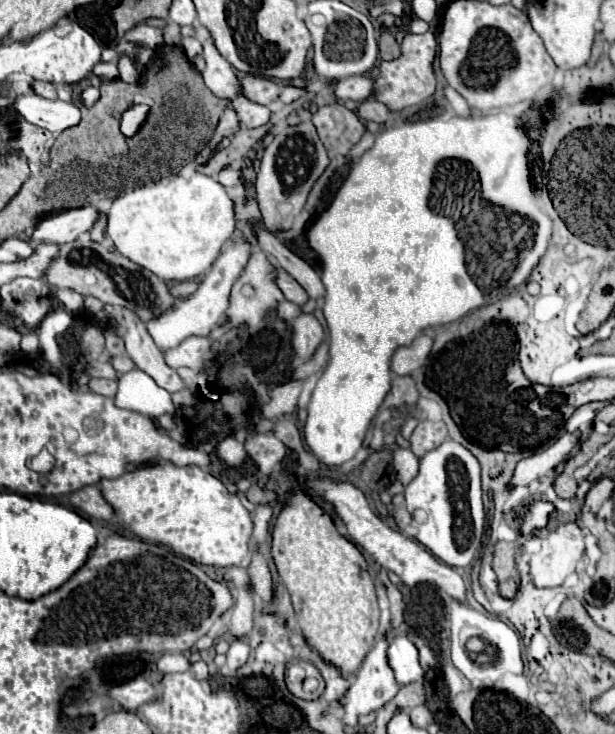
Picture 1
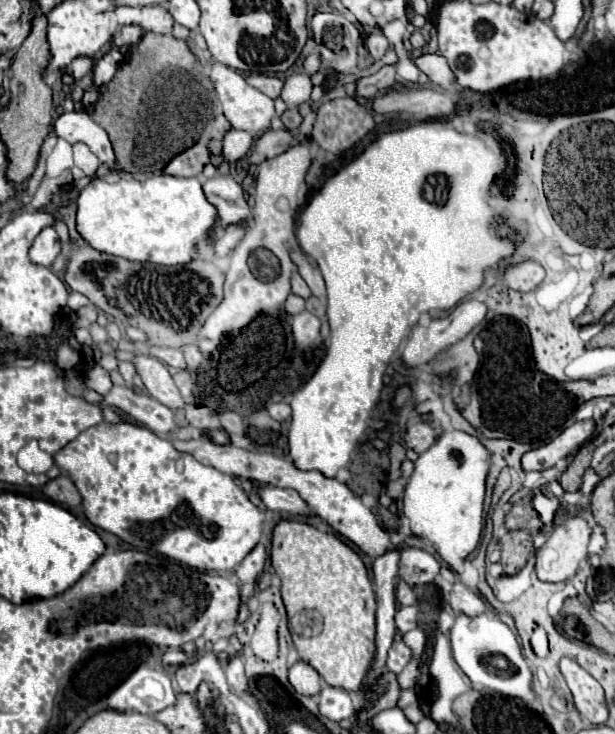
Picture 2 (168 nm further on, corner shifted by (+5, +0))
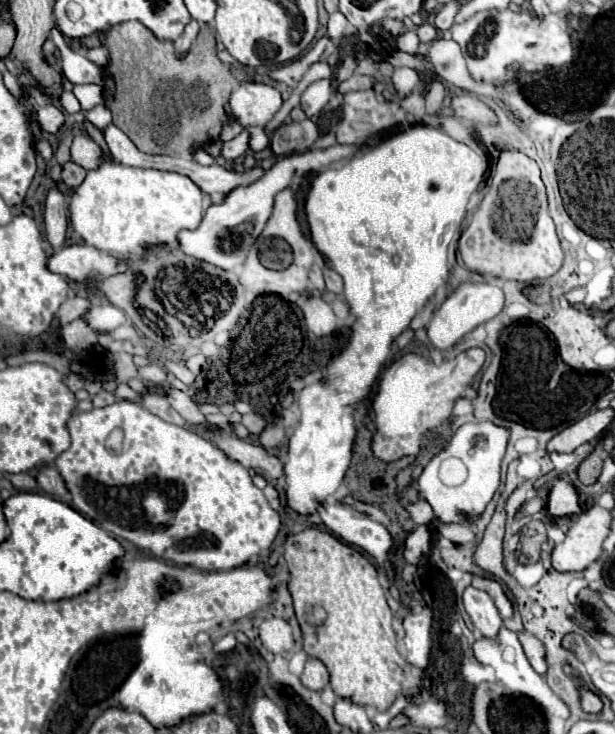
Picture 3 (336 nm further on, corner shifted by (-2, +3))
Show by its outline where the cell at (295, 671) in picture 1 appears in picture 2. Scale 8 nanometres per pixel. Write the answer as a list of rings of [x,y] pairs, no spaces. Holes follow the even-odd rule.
[[[297,661],[289,669],[289,681],[295,687],[295,691],[301,695],[317,695],[321,691],[319,673],[309,663],[303,661]]]

